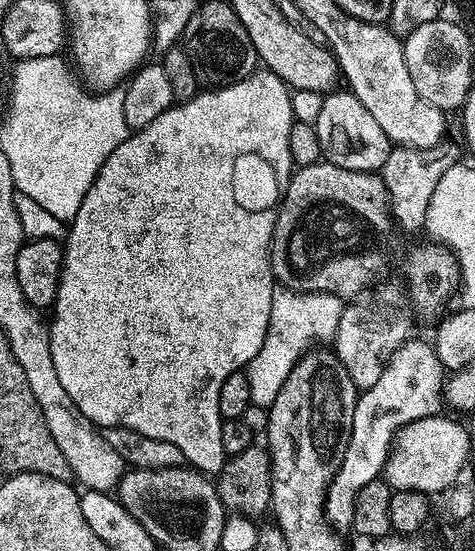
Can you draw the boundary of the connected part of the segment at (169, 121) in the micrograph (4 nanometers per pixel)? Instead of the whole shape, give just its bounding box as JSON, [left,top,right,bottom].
[51,69,295,477]

